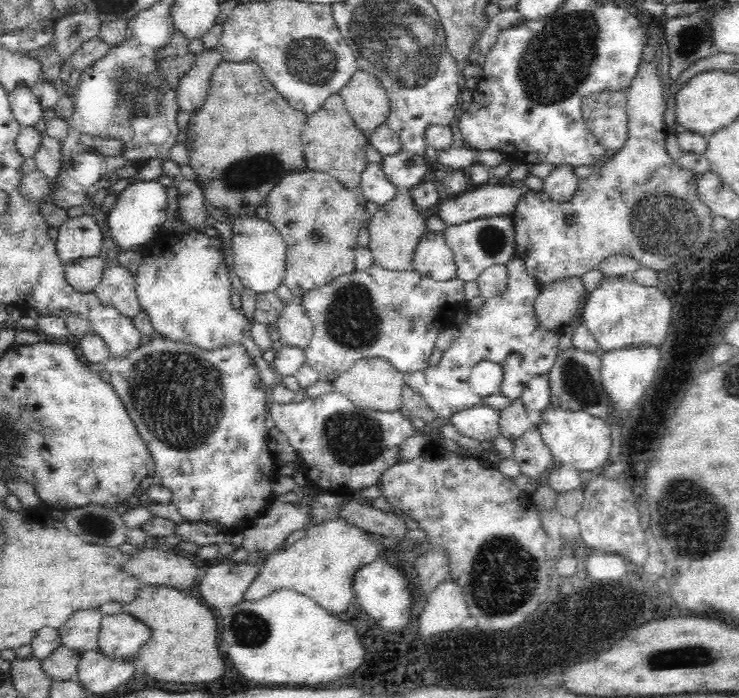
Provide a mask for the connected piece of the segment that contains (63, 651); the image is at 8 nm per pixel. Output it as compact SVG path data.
M64 644L47 654L42 660L44 671L54 681L63 681L76 676L81 654L78 649L70 648Z

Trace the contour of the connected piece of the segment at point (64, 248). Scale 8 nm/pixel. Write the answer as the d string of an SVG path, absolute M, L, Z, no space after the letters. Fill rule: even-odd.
M91 212L68 218L59 227L56 250L62 262L77 258L94 258L102 254L104 230Z

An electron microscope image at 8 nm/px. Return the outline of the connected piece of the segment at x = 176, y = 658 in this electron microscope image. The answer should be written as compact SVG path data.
M143 585L138 586L133 594L132 600L122 604L124 612L132 612L140 617L150 630L151 637L139 648L138 658L146 668L146 674L150 678L162 680L162 682L210 682L220 680L226 670L226 660L220 656L218 650L218 624L210 606L202 604L196 596L185 592L176 585Z

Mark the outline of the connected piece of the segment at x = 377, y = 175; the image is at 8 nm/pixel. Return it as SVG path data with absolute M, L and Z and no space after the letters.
M367 162L359 174L359 189L364 198L381 205L390 200L397 189L382 170L381 162Z

